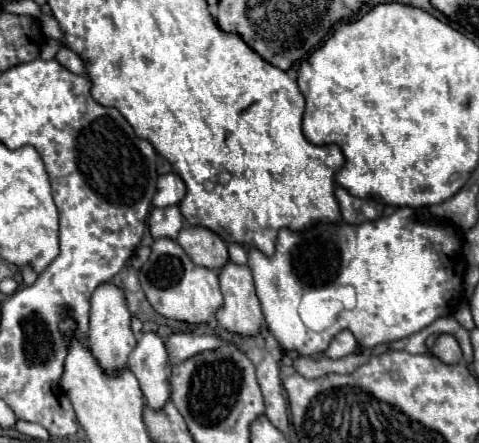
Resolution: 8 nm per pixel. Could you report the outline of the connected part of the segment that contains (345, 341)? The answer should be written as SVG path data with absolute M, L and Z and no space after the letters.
M343 330L343 332L339 332L339 334L331 340L331 344L329 344L329 348L327 348L325 354L327 354L329 358L343 358L343 356L355 352L355 348L357 348L355 336L353 336L349 330Z

